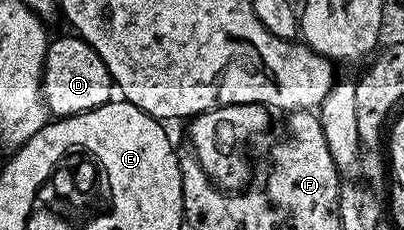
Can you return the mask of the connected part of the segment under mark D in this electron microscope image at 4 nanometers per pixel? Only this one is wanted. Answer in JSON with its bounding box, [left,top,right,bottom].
[43,34,115,117]

